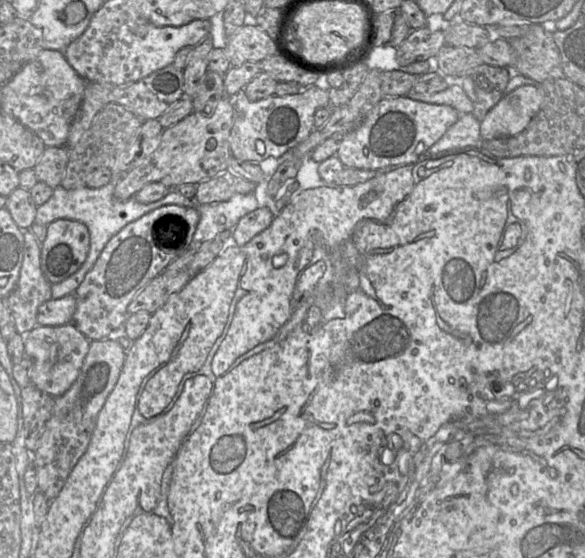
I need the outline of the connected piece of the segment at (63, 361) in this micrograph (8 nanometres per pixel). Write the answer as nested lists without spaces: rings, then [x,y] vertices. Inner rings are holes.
[[[73,323],[62,326],[37,325],[24,338],[25,357],[32,361],[31,383],[54,398],[62,396],[77,379],[90,342]]]

